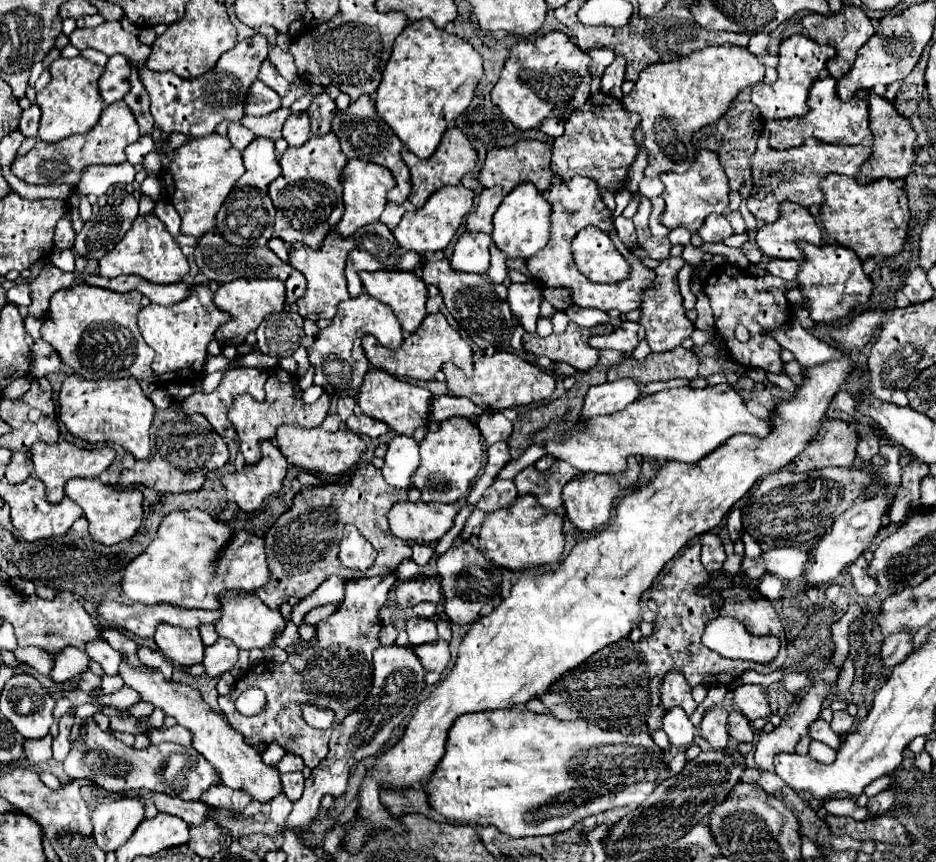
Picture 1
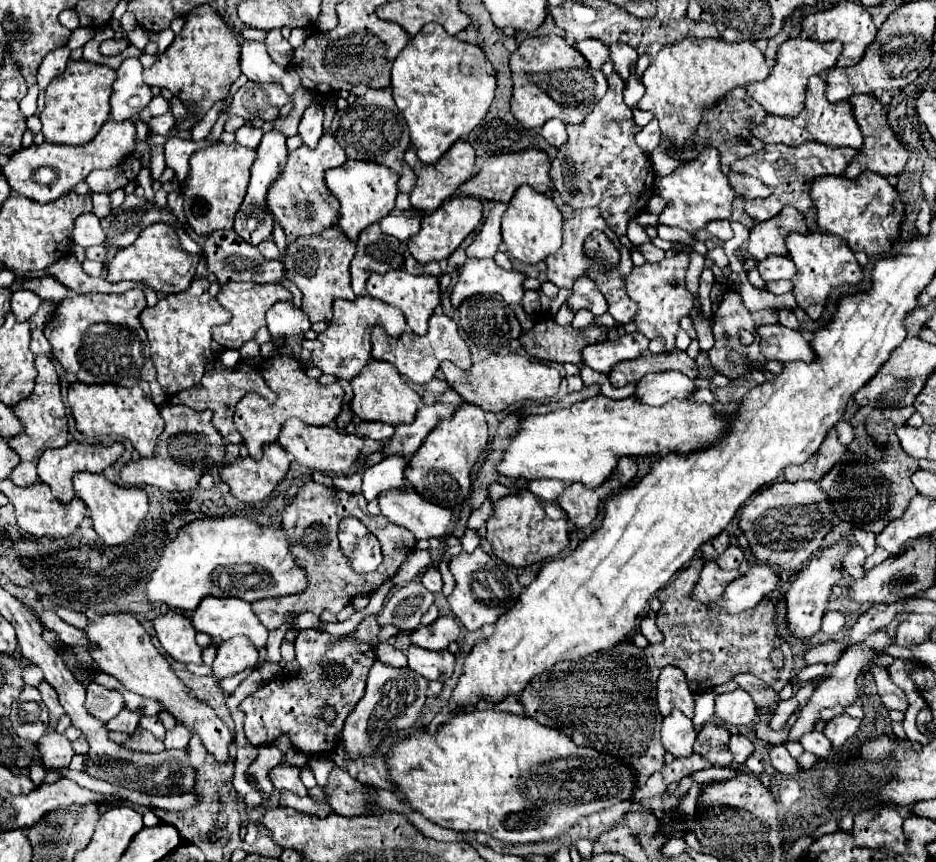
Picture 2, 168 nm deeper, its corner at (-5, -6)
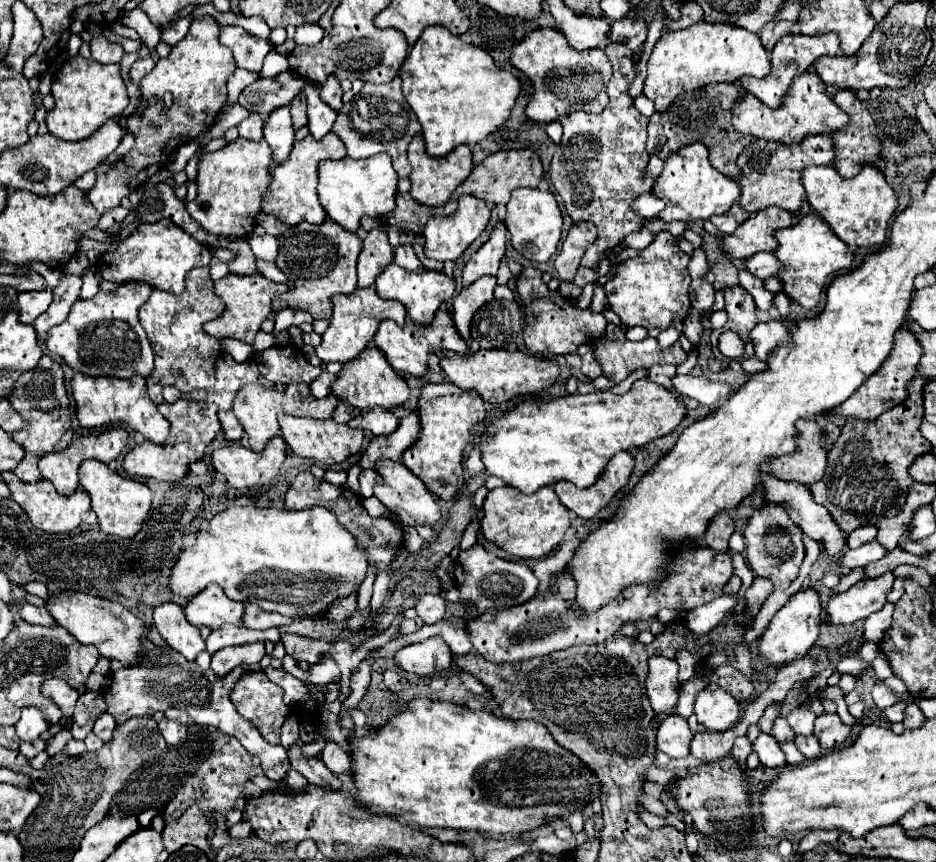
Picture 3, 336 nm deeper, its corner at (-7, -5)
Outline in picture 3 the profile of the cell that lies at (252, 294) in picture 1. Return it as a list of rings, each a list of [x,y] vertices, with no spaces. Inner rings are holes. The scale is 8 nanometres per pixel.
[[[226,274],[222,280],[214,282],[216,294],[224,300],[226,310],[220,318],[212,320],[210,324],[204,326],[204,332],[208,332],[214,338],[234,338],[246,344],[252,344],[260,324],[270,316],[272,312],[272,300],[288,290],[286,284],[276,284],[260,274],[254,276],[236,276],[236,274]]]

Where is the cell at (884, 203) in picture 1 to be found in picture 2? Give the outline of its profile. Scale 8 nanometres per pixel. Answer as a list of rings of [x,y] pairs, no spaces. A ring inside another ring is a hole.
[[[864,171],[854,181],[846,179],[844,175],[822,175],[810,183],[810,197],[816,207],[816,221],[820,229],[842,237],[854,253],[880,255],[890,251],[898,239],[904,207],[898,191],[878,173]]]

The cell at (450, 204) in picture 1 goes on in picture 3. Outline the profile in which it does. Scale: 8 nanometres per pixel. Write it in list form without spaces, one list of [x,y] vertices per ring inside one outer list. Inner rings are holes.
[[[464,196],[460,198],[458,202],[458,210],[452,214],[452,216],[444,216],[444,218],[430,218],[424,226],[424,254],[426,258],[432,258],[432,260],[440,260],[440,262],[446,262],[446,260],[456,260],[466,248],[470,242],[474,242],[480,232],[486,228],[490,220],[490,208],[480,200],[480,198],[472,198],[472,196]]]

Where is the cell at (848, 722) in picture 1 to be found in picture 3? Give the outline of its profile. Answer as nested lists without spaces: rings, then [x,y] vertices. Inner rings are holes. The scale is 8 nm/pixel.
[[[822,714],[814,722],[814,736],[824,750],[840,748],[852,734],[852,726],[844,724],[838,714]]]

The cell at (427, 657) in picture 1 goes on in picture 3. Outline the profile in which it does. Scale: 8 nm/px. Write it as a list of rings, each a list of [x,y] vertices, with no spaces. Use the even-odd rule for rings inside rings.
[[[432,636],[424,642],[410,644],[398,650],[394,654],[394,662],[404,672],[412,672],[418,676],[434,676],[450,670],[454,654],[440,636]]]

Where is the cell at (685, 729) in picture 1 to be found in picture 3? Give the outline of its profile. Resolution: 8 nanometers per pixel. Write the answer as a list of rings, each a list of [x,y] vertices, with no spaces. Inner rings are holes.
[[[670,714],[658,728],[656,744],[658,750],[668,754],[670,758],[686,758],[690,754],[692,736],[694,734],[688,726],[688,720],[680,714]]]

